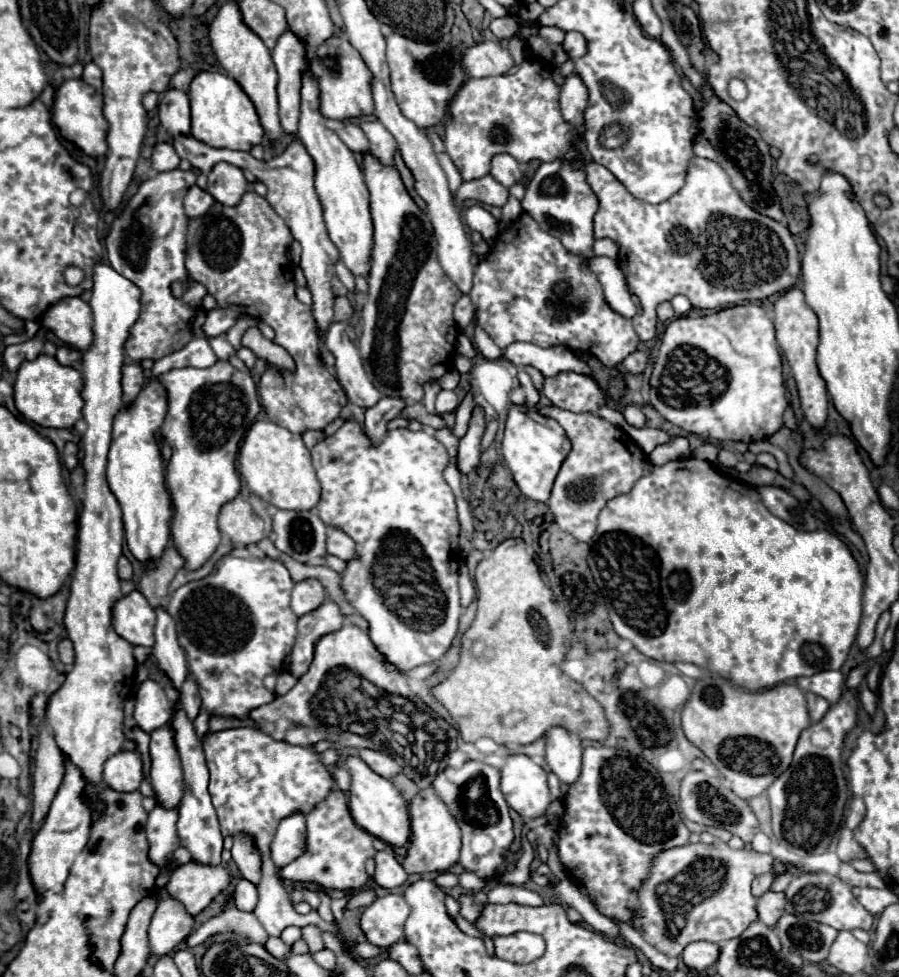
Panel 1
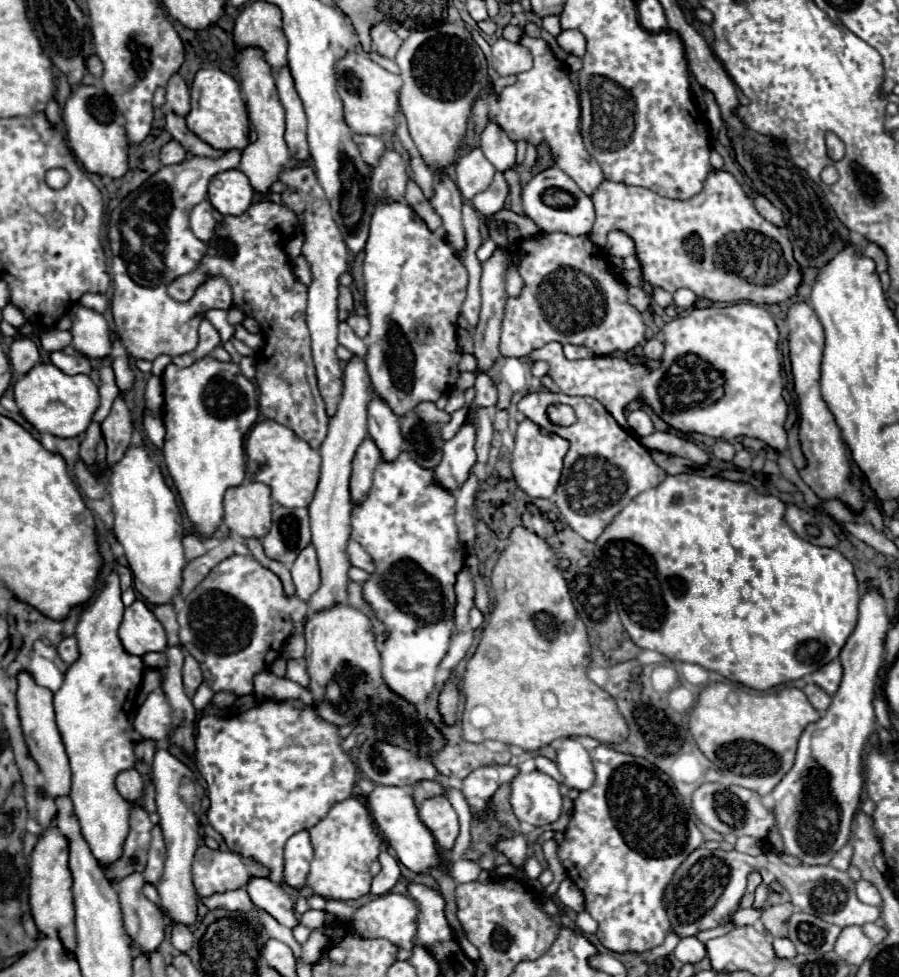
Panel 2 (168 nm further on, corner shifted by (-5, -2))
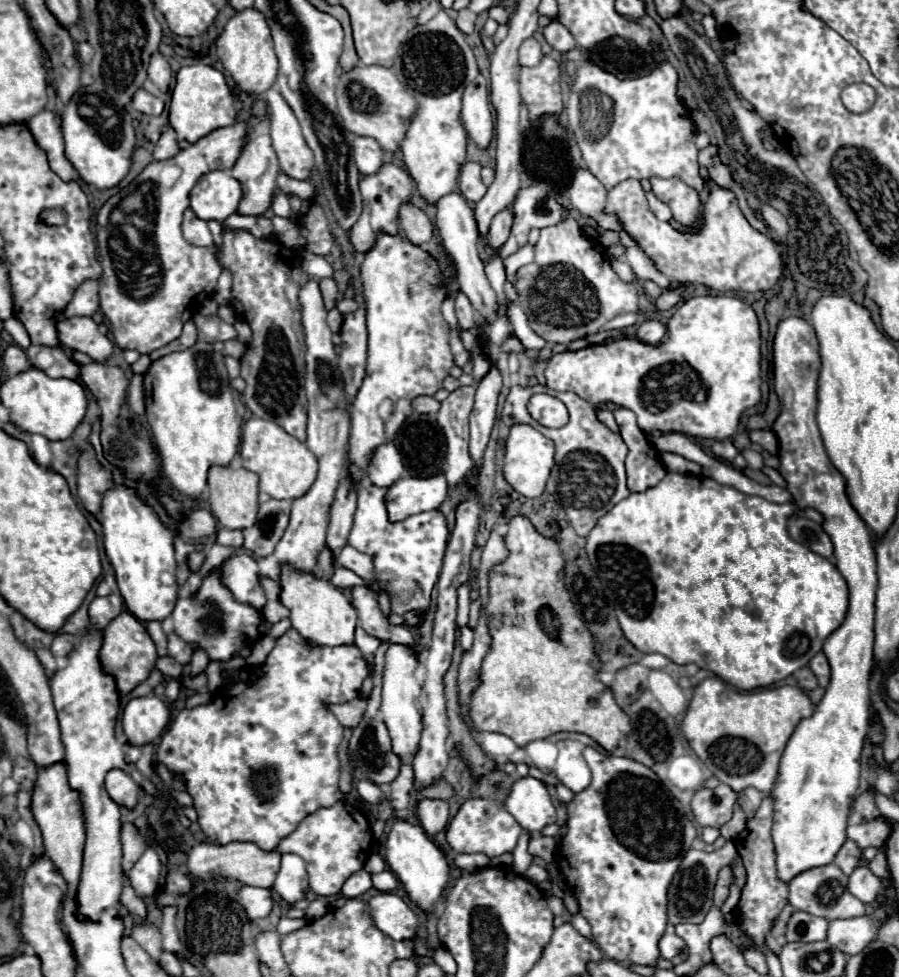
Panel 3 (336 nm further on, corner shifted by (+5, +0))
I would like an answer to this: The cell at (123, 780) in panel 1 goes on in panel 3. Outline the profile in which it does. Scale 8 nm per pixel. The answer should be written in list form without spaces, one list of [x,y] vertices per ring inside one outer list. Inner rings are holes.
[[[110,770],[106,774],[106,792],[108,796],[124,808],[134,808],[138,802],[138,784],[124,770]]]

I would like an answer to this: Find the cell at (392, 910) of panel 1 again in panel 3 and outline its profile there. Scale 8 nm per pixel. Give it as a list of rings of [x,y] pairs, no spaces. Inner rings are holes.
[[[382,892],[368,900],[368,908],[376,926],[392,940],[412,940],[416,936],[418,918],[400,896]]]

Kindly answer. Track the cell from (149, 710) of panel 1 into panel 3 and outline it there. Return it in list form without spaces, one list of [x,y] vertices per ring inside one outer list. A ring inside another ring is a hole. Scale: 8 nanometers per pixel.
[[[154,694],[132,698],[122,712],[122,728],[132,746],[150,744],[166,730],[168,720],[170,712],[166,702]]]

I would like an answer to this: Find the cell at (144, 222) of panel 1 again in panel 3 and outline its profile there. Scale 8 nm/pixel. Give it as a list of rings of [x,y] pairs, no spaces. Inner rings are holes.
[[[236,122],[232,126],[218,128],[208,136],[200,138],[196,144],[190,144],[188,148],[180,150],[174,158],[164,162],[150,162],[126,188],[122,188],[118,194],[108,198],[106,204],[100,208],[96,216],[98,256],[104,268],[100,276],[100,310],[110,320],[112,338],[118,348],[150,354],[152,350],[166,346],[168,342],[180,336],[184,322],[194,318],[194,314],[198,314],[200,310],[200,304],[214,294],[222,266],[210,248],[192,246],[184,240],[180,230],[182,214],[190,206],[188,192],[192,190],[196,180],[210,170],[232,168],[246,142],[248,142],[248,122]],[[168,164],[178,164],[182,174],[172,188],[160,188],[158,182],[160,170]]]

